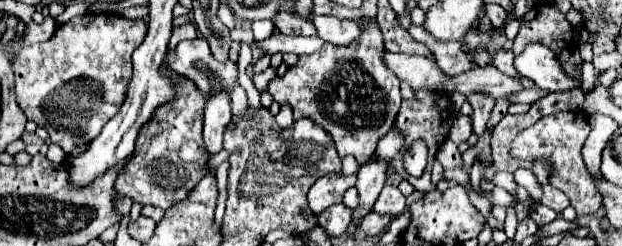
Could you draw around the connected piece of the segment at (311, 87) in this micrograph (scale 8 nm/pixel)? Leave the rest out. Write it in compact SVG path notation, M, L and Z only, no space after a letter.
M371 18L361 20L361 34L347 46L326 43L323 52L303 54L283 78L269 82L269 94L293 108L293 120L311 118L335 142L339 156L353 154L359 164L371 158L381 136L389 132L401 104L399 78L383 64L383 34Z

